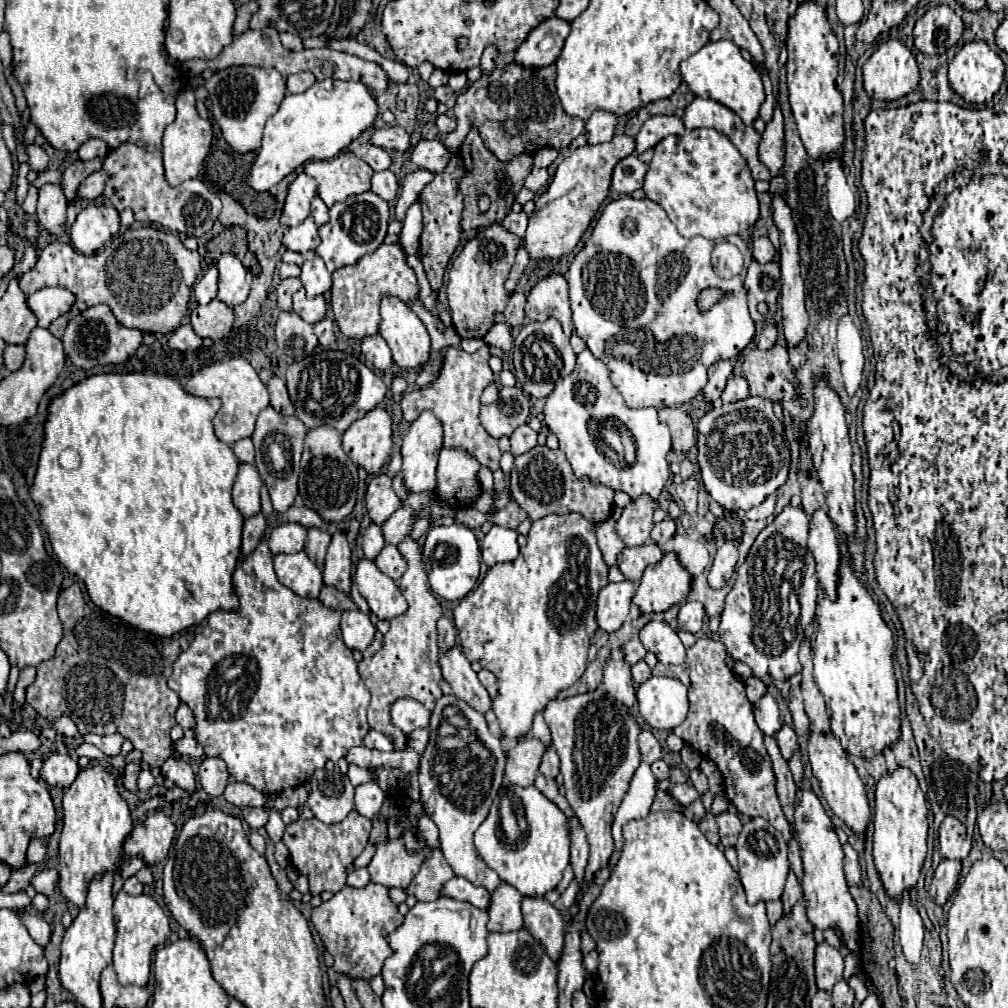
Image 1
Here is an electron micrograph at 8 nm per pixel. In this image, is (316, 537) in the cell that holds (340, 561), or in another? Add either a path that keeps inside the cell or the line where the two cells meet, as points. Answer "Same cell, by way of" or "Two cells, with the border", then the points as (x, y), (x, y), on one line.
Two cells, with the border (322, 570), (325, 565), (325, 558), (327, 555), (328, 547), (332, 542), (332, 531)

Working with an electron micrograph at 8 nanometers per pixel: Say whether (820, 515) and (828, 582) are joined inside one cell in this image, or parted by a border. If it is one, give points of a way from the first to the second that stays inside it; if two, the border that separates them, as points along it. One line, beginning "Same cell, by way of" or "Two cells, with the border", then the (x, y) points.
Same cell, by way of (825, 549)

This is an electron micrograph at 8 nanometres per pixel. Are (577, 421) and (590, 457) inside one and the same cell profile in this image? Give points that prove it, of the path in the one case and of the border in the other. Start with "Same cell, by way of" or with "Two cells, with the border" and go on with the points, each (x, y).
Same cell, by way of (583, 439)

